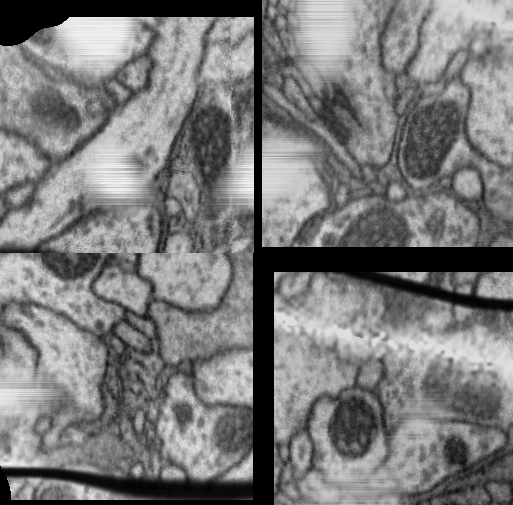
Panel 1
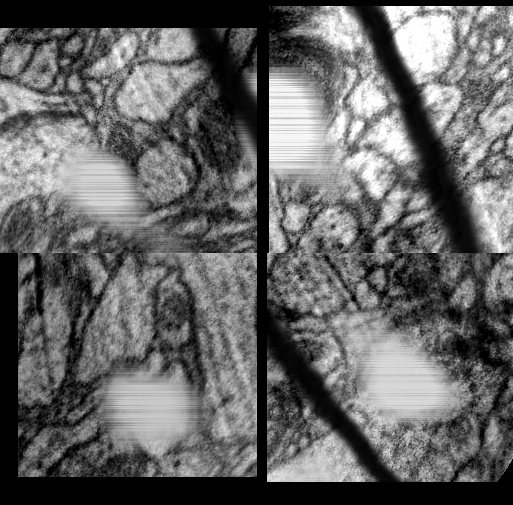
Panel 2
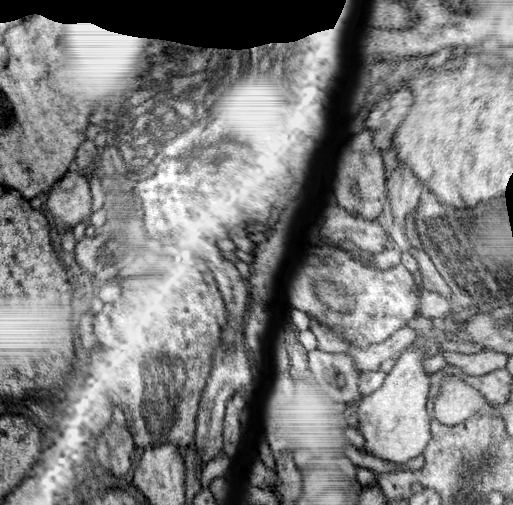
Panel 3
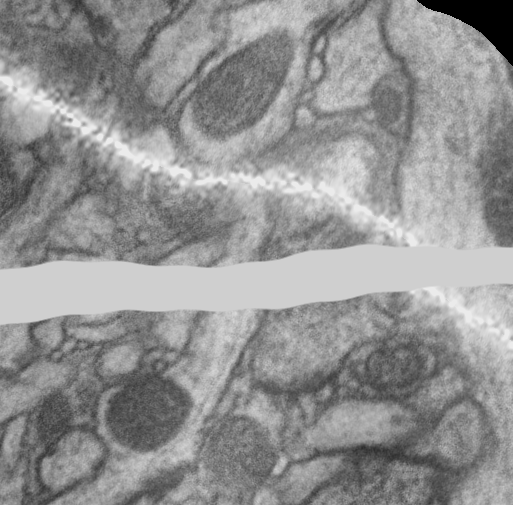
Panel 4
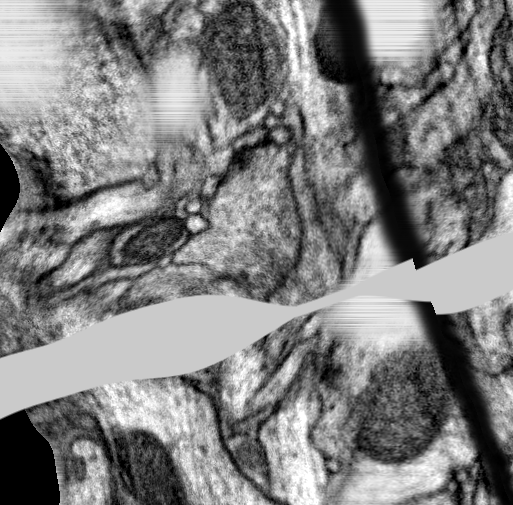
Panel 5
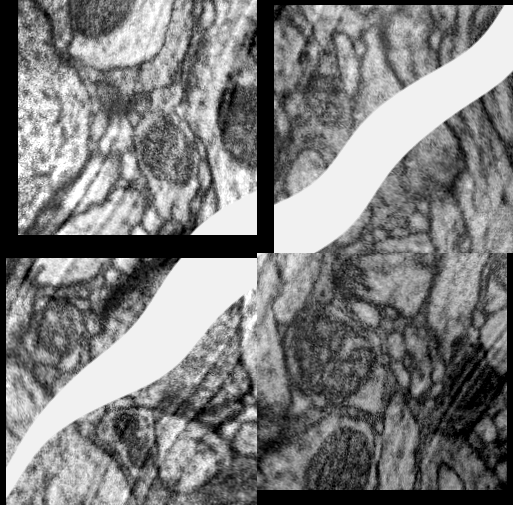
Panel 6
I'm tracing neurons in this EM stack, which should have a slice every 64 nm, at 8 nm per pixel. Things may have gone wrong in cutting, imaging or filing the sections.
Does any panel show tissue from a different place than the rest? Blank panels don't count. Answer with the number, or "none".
1

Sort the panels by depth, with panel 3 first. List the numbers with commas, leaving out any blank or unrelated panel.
3, 2, 5, 4, 6

